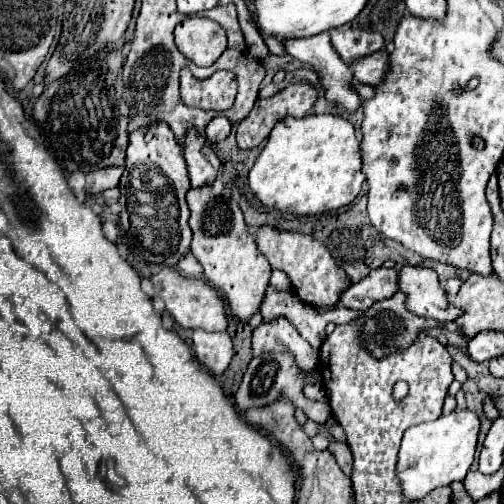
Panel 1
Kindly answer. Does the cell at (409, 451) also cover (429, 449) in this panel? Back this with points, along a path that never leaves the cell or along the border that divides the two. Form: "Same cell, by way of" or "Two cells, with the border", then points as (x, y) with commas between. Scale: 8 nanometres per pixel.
Same cell, by way of (419, 452)

